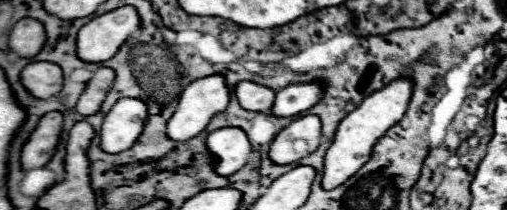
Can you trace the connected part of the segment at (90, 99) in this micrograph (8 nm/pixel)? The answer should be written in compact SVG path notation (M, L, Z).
M100 66L94 72L94 76L86 82L86 88L76 102L76 112L82 116L96 114L100 110L104 98L106 98L108 86L112 86L112 82L114 82L114 70Z

